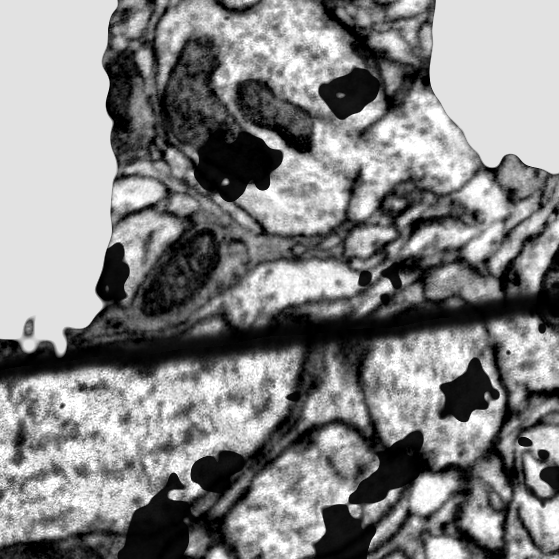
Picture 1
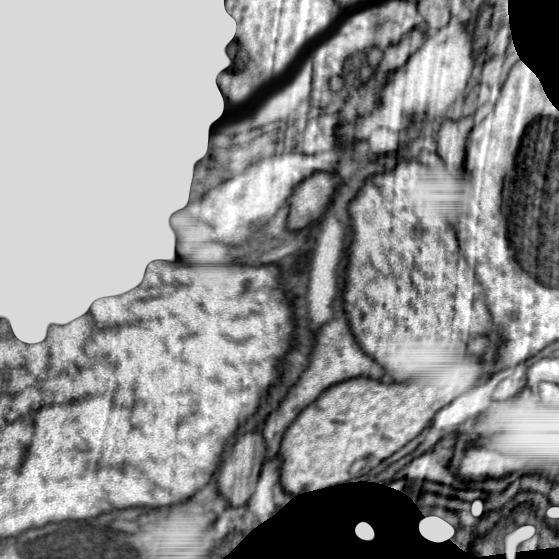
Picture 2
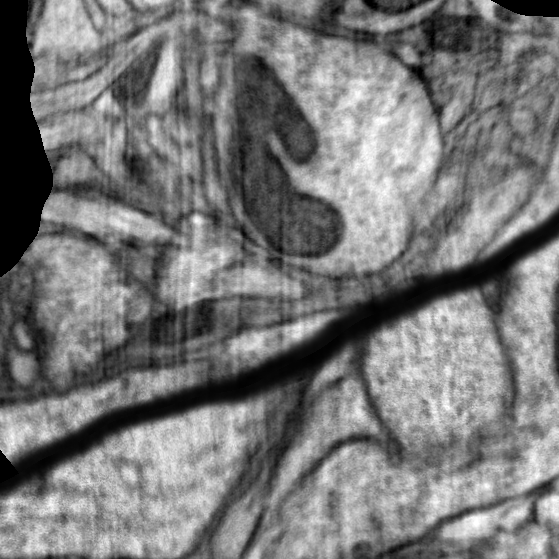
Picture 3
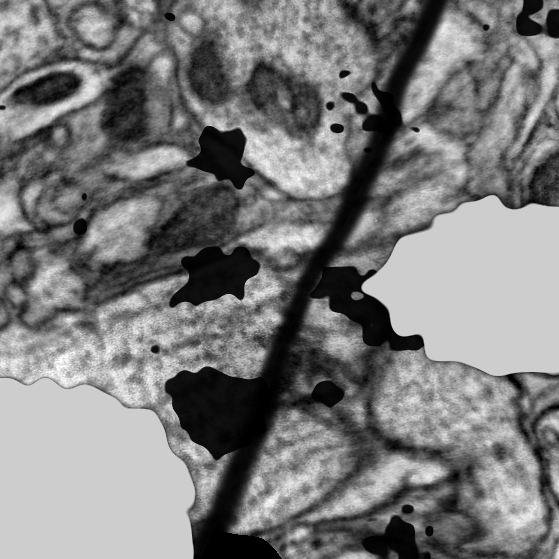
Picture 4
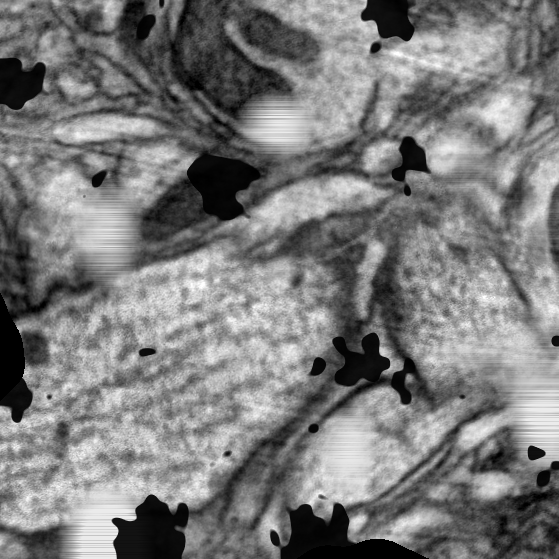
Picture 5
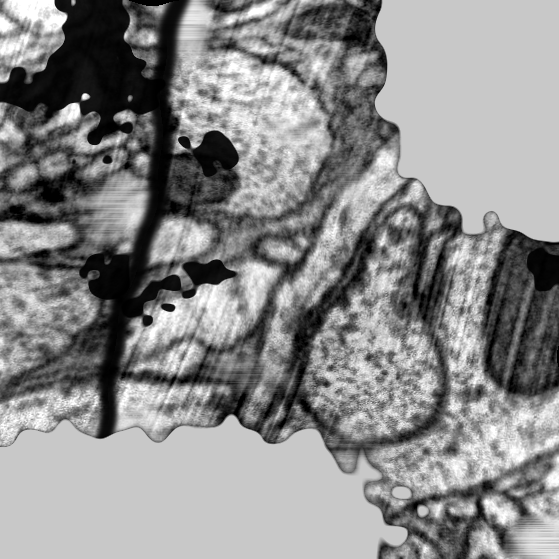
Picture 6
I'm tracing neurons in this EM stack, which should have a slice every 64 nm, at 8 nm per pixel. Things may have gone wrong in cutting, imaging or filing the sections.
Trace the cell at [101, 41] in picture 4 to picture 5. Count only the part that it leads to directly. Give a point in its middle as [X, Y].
[100, 9]

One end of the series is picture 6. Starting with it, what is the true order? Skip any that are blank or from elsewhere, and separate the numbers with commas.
6, 3, 2, 5, 1, 4

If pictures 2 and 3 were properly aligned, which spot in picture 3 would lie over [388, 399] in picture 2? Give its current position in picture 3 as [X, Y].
[391, 481]

